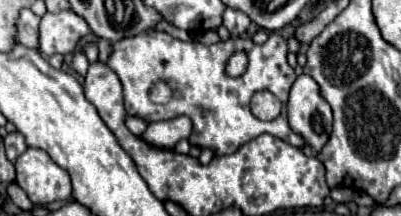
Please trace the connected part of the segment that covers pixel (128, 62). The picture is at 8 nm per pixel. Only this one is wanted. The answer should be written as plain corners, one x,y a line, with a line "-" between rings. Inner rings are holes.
149,32
113,42
113,54
107,64
115,70
123,84
127,114
139,116
147,122
189,116
193,122
189,144
199,146
201,150
211,148
215,156
225,156
261,134
277,136
299,150
307,146
303,136
297,136
287,122
287,96
291,84
295,82
295,70
287,64
287,52
287,40
277,32
269,34
265,44
253,44
249,38
229,38
227,42
217,42
211,46
181,42
165,32
-
235,50
247,52
249,66
239,78
229,78
225,74
225,64
229,54
-
153,80
163,80
173,88
173,98
169,104
151,104
147,92
-
257,90
269,90
285,104
279,118
261,122
251,114
249,100

